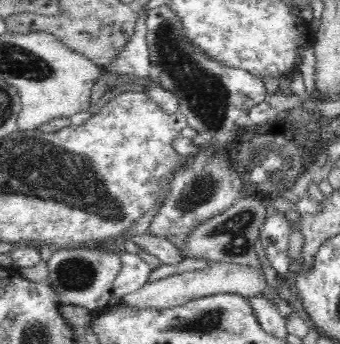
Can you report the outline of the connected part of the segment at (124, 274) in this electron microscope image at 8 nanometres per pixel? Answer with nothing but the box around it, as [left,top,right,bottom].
[115,250,154,297]

